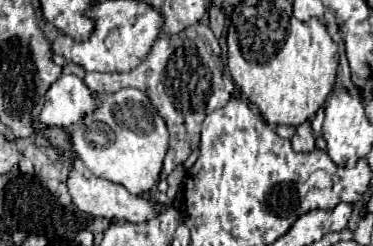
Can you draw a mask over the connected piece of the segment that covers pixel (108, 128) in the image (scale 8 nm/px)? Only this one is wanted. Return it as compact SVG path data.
M123 88L115 94L105 94L99 108L85 116L83 124L85 128L73 138L73 148L91 174L125 186L133 196L141 196L157 184L169 146L169 132L145 92Z

